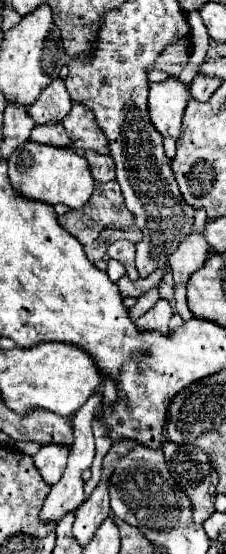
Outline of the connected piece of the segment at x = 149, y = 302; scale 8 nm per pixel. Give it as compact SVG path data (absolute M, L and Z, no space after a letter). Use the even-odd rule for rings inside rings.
M152 288L144 296L140 296L138 298L138 304L134 308L130 308L130 320L138 320L146 310L150 310L158 302L158 298L160 296L158 296L158 290L156 288Z

